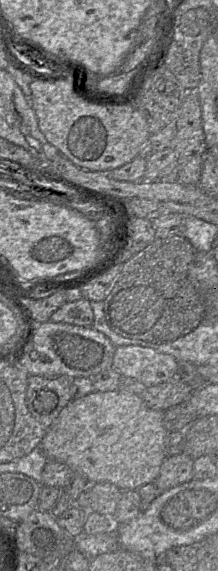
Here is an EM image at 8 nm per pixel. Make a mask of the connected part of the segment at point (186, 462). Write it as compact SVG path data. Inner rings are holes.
M185 453L168 456L163 462L154 482L160 492L194 479L194 460Z

